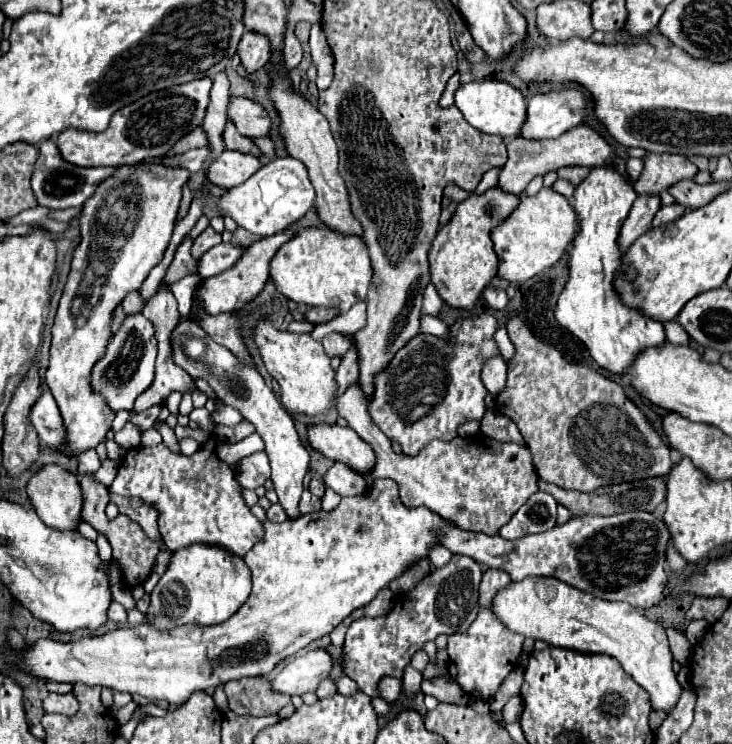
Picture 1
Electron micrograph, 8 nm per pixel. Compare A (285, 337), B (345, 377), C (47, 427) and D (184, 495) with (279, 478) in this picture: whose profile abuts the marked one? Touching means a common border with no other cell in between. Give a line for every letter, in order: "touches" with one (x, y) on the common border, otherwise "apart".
A: touches (285, 409)
B: apart
C: apart
D: touches (261, 439)

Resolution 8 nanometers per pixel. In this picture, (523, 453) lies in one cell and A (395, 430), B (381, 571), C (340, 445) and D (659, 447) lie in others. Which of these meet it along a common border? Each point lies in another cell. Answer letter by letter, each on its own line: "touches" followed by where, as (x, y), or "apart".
A: touches (428, 442)
B: touches (418, 505)
C: touches (365, 443)
D: touches (532, 460)

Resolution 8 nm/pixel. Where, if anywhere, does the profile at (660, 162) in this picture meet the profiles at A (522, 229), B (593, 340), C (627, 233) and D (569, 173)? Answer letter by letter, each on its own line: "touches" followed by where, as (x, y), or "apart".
A: apart
B: touches (633, 188)
C: touches (648, 194)
D: apart

